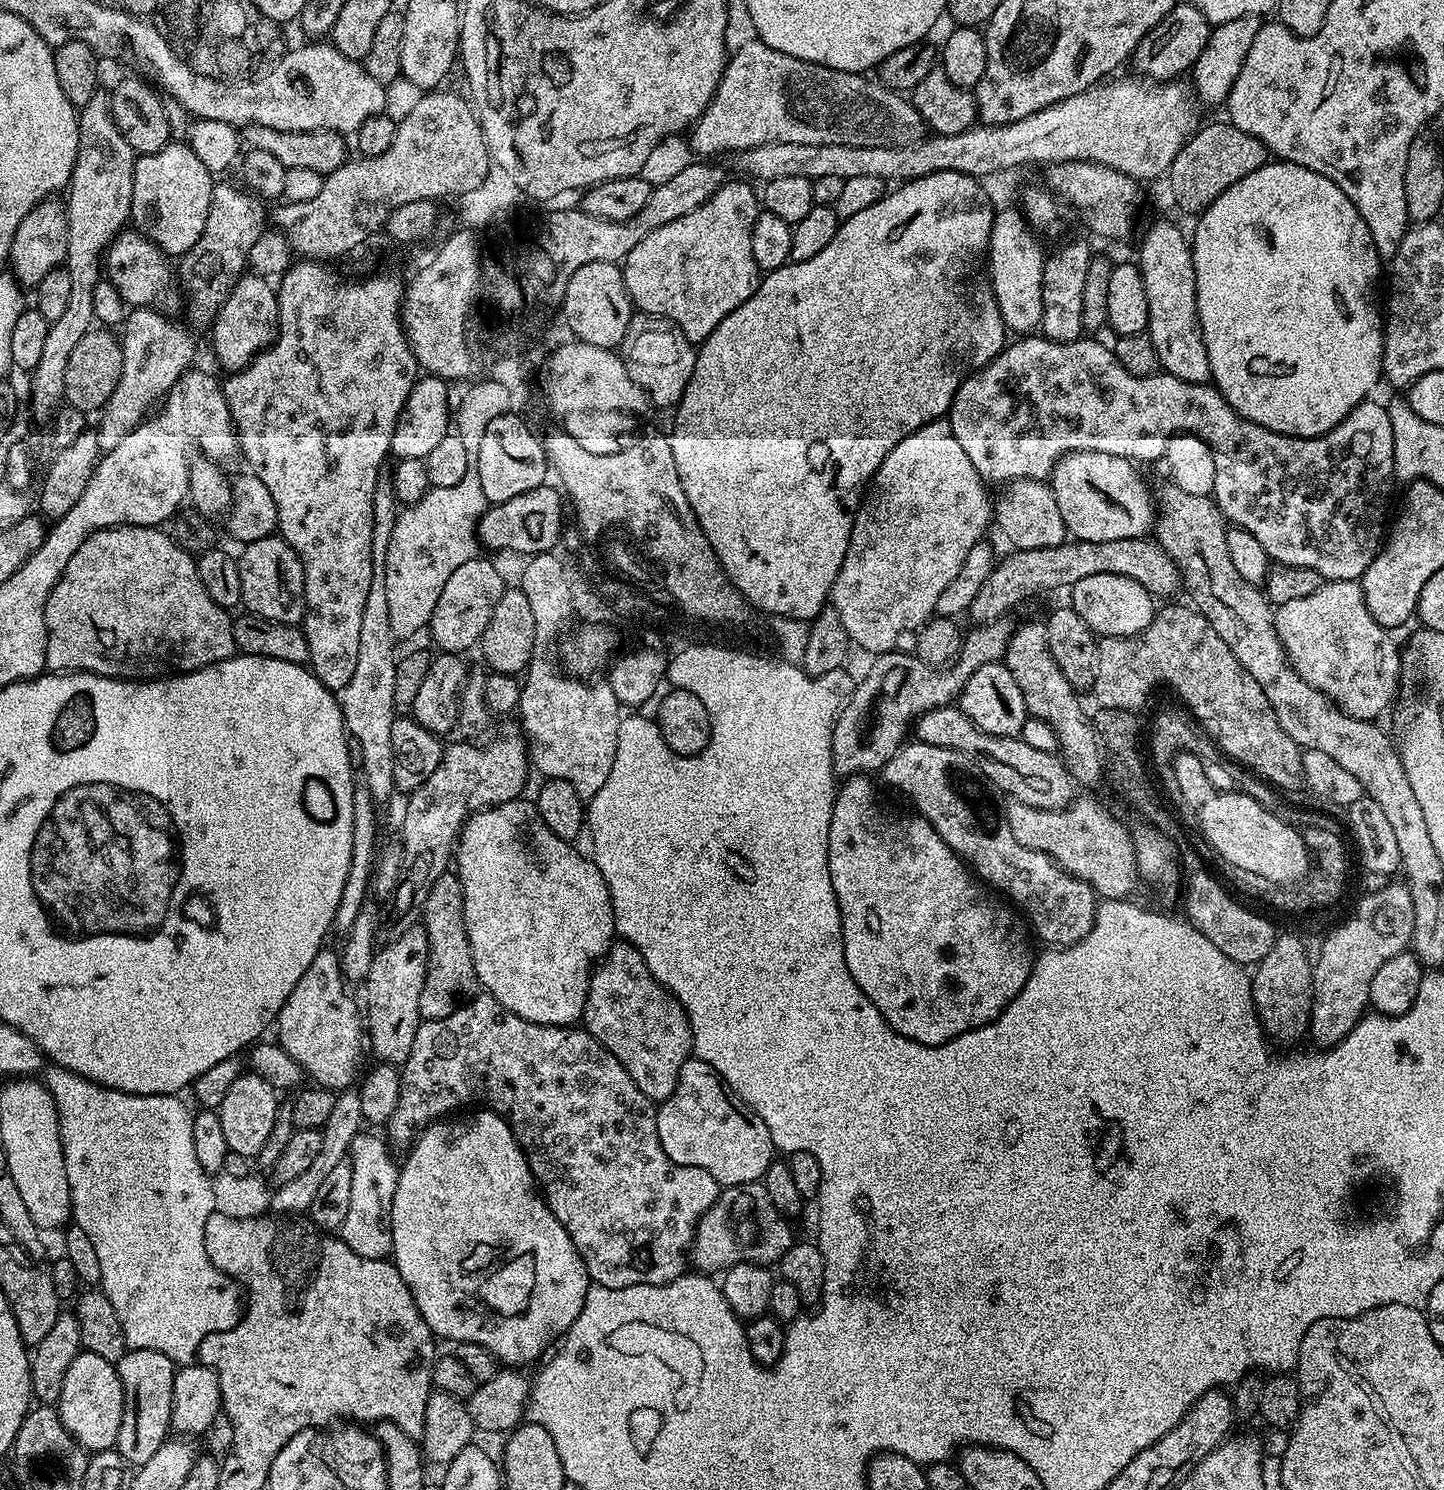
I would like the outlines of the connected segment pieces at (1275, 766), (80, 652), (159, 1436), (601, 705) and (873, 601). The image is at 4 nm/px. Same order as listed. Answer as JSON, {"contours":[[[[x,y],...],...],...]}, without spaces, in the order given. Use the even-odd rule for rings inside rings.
{"contours":[[[[1168,602],[1163,606],[1157,607],[1156,615],[1152,617],[1150,626],[1146,626],[1146,630],[1142,630],[1133,636],[1101,636],[1098,640],[1100,653],[1098,654],[1098,662],[1096,663],[1096,674],[1098,677],[1098,693],[1100,692],[1099,707],[1102,708],[1117,708],[1118,710],[1130,710],[1134,713],[1141,711],[1140,707],[1147,702],[1152,696],[1152,691],[1159,684],[1165,684],[1190,711],[1196,715],[1195,723],[1201,729],[1205,728],[1210,735],[1216,739],[1216,744],[1241,768],[1247,768],[1254,776],[1259,776],[1261,780],[1272,785],[1273,788],[1281,793],[1289,794],[1288,792],[1296,792],[1299,788],[1305,787],[1304,771],[1302,770],[1302,749],[1299,744],[1294,742],[1294,738],[1290,738],[1290,734],[1286,734],[1286,730],[1282,730],[1282,726],[1278,722],[1278,714],[1274,714],[1274,710],[1270,706],[1270,702],[1266,698],[1266,694],[1262,690],[1262,686],[1258,686],[1258,682],[1254,682],[1253,676],[1250,675],[1250,670],[1246,670],[1246,666],[1242,666],[1242,662],[1238,662],[1238,658],[1234,658],[1234,654],[1230,654],[1230,646],[1226,646],[1226,642],[1222,642],[1222,638],[1218,638],[1218,630],[1214,630],[1214,626],[1210,626],[1210,622],[1206,622],[1204,615],[1195,607],[1184,604],[1172,604],[1176,602]]],[[[124,524],[121,528],[103,528],[82,546],[78,546],[78,551],[70,562],[66,562],[66,570],[62,570],[60,581],[50,590],[48,601],[44,607],[46,614],[46,668],[49,673],[63,674],[66,672],[93,672],[99,676],[114,676],[118,680],[154,680],[182,672],[196,672],[199,668],[210,666],[214,662],[222,662],[237,655],[236,643],[234,642],[234,630],[232,629],[233,617],[229,609],[218,606],[210,594],[206,594],[206,586],[202,586],[202,578],[196,569],[196,560],[186,550],[182,550],[176,545],[175,540],[167,531],[153,526],[143,528],[133,524]]],[[[128,1348],[124,1357],[115,1361],[115,1365],[118,1378],[122,1382],[122,1394],[124,1395],[122,1426],[118,1426],[115,1451],[120,1453],[125,1464],[139,1466],[150,1462],[150,1458],[154,1458],[154,1454],[158,1454],[165,1440],[169,1439],[172,1428],[172,1395],[177,1369],[172,1360],[166,1358],[166,1354],[158,1354],[158,1350],[138,1350],[137,1348]]],[[[544,650],[533,656],[520,685],[518,717],[524,727],[531,767],[535,771],[537,768],[541,777],[570,782],[581,800],[591,802],[614,770],[622,706],[607,682],[588,684],[592,682],[569,674],[557,664]]],[[[947,418],[931,420],[926,426],[914,430],[914,434],[902,438],[902,442],[898,442],[898,446],[894,446],[894,450],[890,450],[890,454],[886,454],[882,466],[872,478],[872,483],[867,489],[860,509],[856,511],[852,537],[848,543],[846,554],[842,558],[842,570],[838,570],[838,578],[834,582],[830,597],[831,607],[836,609],[838,618],[842,618],[842,626],[846,626],[848,639],[855,647],[857,644],[858,647],[872,652],[871,654],[891,652],[899,645],[896,643],[907,632],[909,634],[915,633],[933,619],[938,606],[938,597],[941,596],[942,590],[946,590],[946,586],[950,586],[950,582],[954,582],[954,578],[958,578],[958,570],[962,570],[962,562],[966,562],[966,554],[970,554],[970,546],[981,543],[985,539],[984,531],[987,530],[988,524],[990,528],[993,523],[994,504],[990,496],[988,500],[987,490],[989,491],[986,482],[980,477],[978,470],[974,470],[974,462],[970,462],[970,458],[966,458],[966,453],[962,450],[958,438],[954,438],[954,430]]]]}

